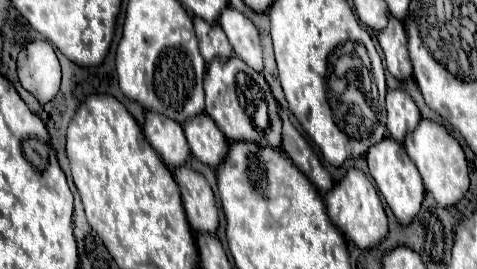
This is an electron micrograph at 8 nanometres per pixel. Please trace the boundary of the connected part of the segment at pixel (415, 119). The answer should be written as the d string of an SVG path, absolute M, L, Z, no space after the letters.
M388 90L386 94L386 112L388 122L386 128L390 132L390 138L396 142L404 142L404 136L412 132L420 122L420 112L414 100L404 90Z

